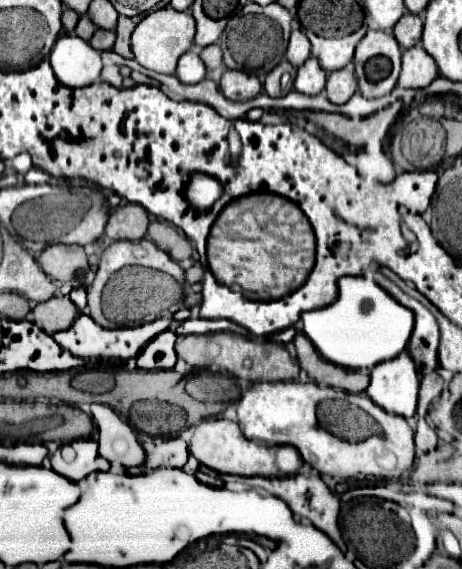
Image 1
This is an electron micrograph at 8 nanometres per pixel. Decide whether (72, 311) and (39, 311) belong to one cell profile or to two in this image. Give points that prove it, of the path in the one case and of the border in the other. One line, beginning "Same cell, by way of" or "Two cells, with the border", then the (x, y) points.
Same cell, by way of (56, 311)

